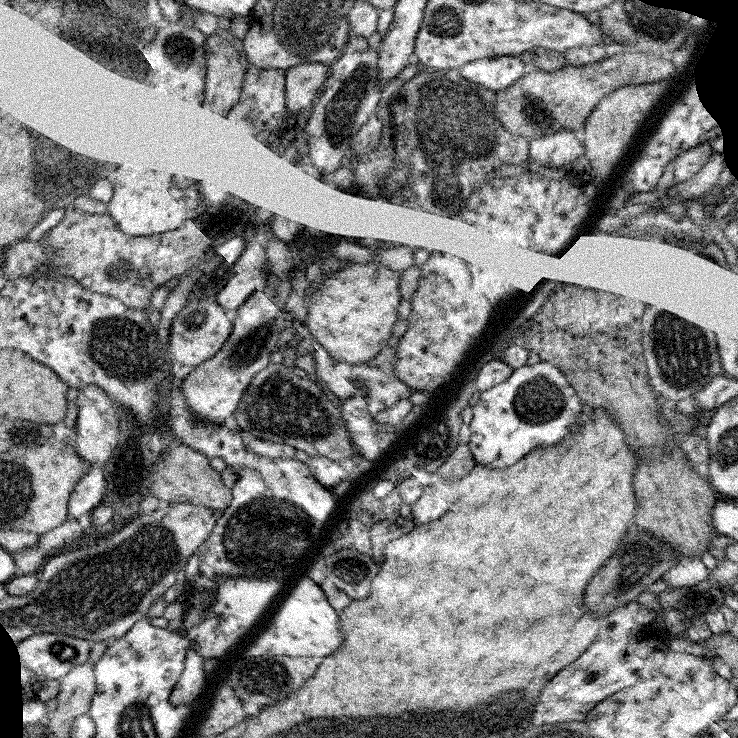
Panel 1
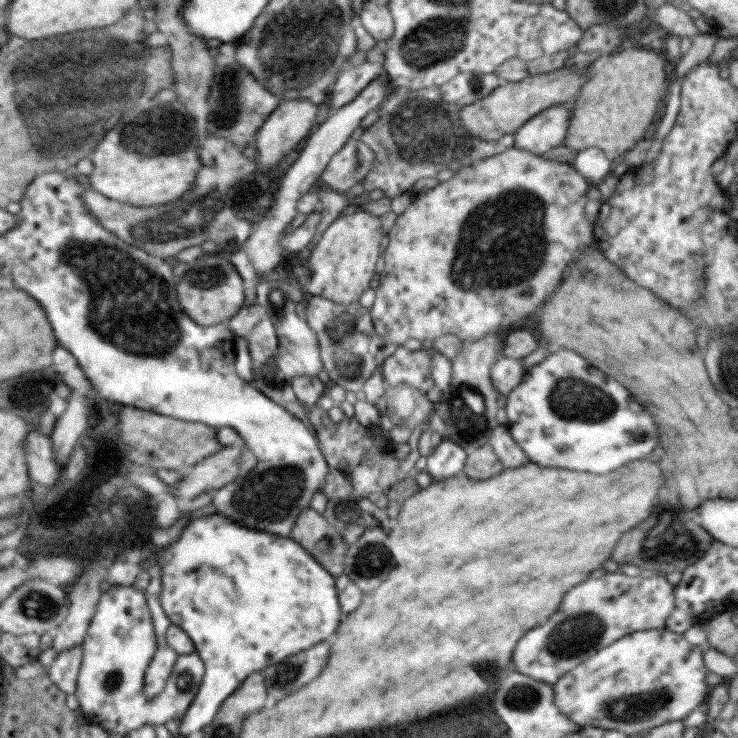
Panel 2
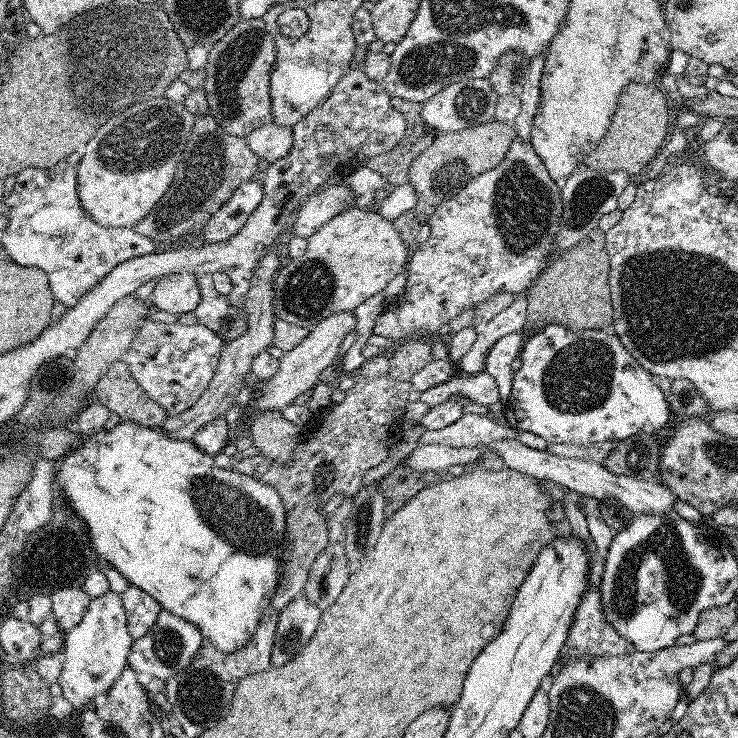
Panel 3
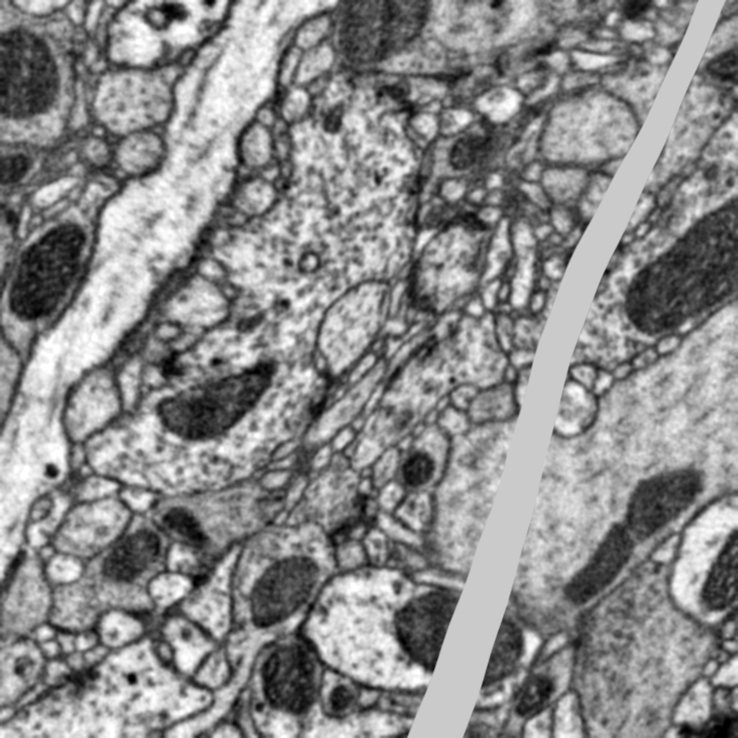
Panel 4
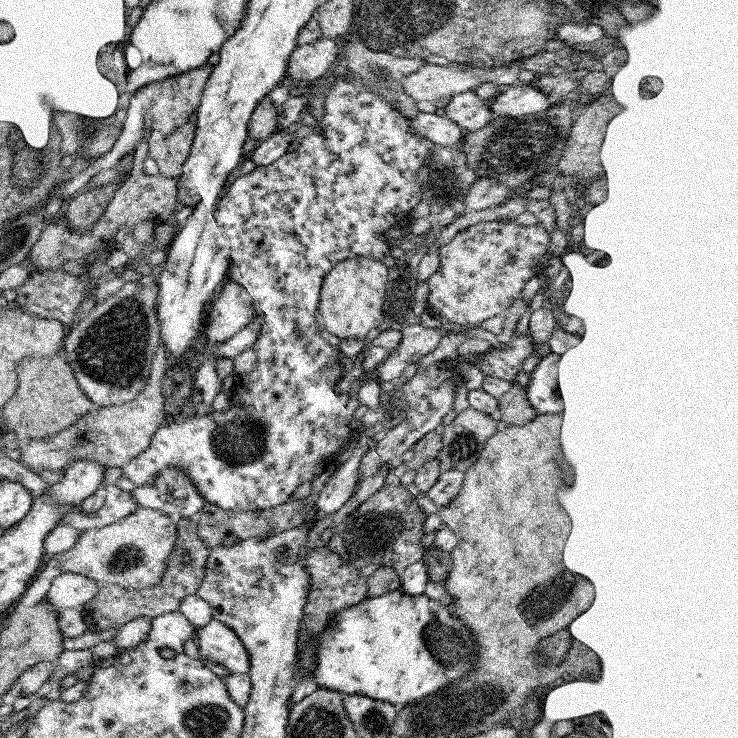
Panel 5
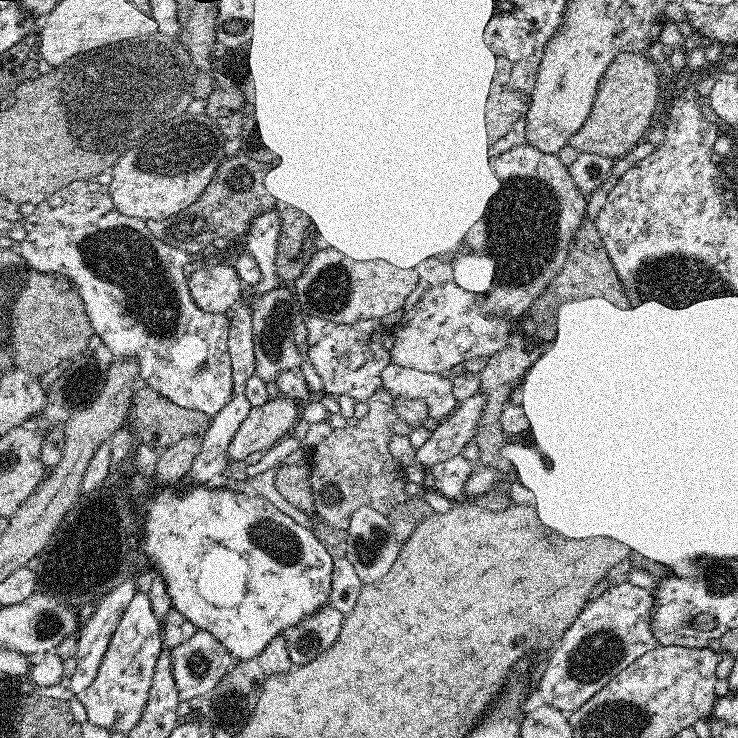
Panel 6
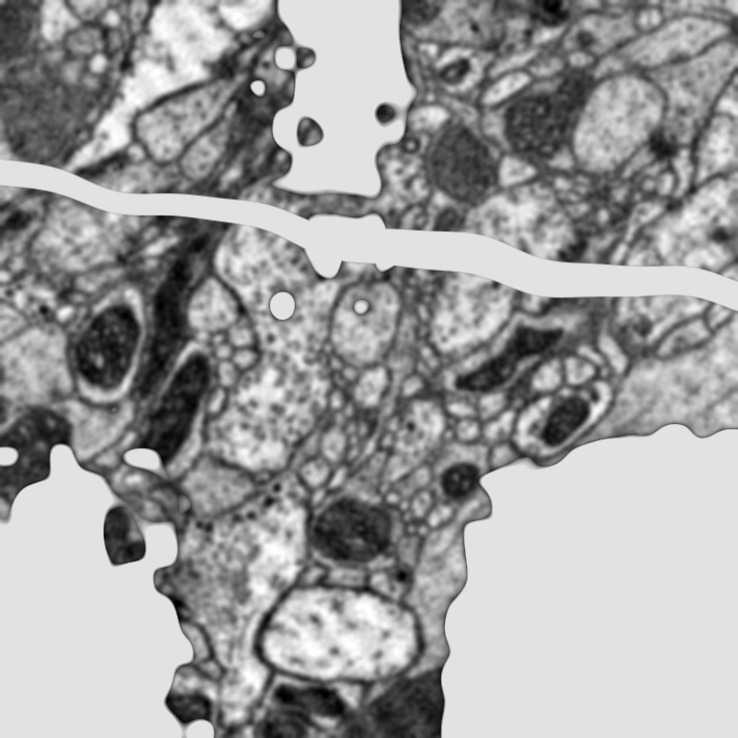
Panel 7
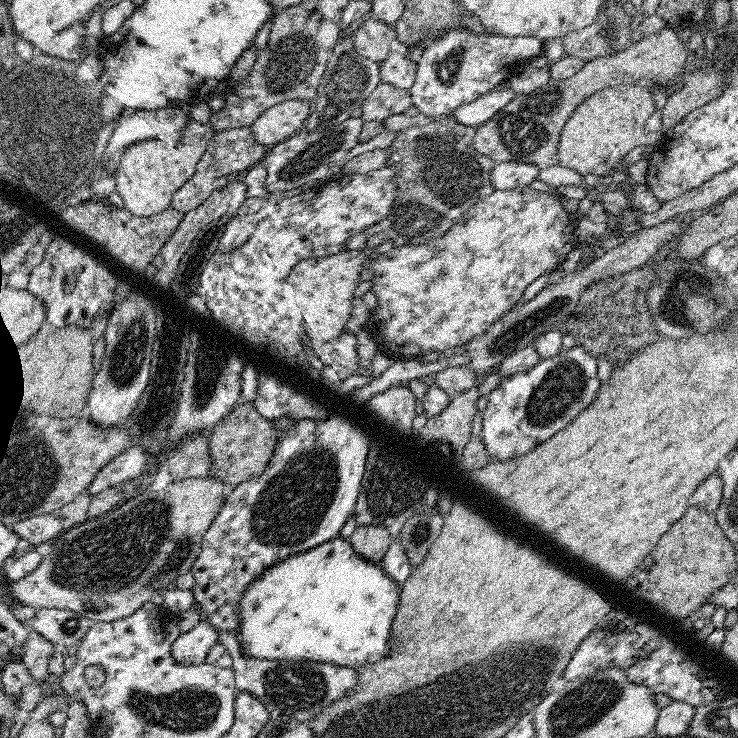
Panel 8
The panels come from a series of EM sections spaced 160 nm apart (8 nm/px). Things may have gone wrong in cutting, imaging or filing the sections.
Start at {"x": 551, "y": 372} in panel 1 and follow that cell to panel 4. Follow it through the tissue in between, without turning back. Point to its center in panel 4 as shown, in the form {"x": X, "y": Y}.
{"x": 570, "y": 407}

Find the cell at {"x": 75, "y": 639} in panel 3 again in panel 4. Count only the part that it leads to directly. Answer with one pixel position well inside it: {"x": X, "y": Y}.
{"x": 135, "y": 691}

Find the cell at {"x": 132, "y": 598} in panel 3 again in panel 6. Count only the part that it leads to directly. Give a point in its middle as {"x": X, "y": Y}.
{"x": 178, "y": 629}

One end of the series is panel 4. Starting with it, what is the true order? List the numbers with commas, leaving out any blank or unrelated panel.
4, 5, 7, 8, 1, 2, 6, 3

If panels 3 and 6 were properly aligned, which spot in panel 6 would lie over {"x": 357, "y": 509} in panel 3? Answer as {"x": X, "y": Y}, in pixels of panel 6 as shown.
{"x": 357, "y": 539}

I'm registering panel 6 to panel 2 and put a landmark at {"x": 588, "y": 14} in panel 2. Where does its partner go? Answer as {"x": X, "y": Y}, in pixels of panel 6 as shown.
{"x": 578, "y": 20}

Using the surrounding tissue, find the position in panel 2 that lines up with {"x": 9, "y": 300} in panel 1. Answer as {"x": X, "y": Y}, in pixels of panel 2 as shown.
{"x": 12, "y": 258}

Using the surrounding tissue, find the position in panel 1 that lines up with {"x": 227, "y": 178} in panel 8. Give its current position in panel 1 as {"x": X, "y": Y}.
{"x": 270, "y": 132}

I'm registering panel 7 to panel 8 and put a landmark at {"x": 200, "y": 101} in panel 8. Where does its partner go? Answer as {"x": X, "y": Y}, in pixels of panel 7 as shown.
{"x": 227, "y": 73}

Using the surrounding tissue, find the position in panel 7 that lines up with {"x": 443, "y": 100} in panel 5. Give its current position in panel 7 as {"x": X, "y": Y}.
{"x": 454, "y": 87}

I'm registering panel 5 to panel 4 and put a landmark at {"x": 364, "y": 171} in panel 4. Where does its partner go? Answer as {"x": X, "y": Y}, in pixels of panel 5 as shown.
{"x": 368, "y": 155}

